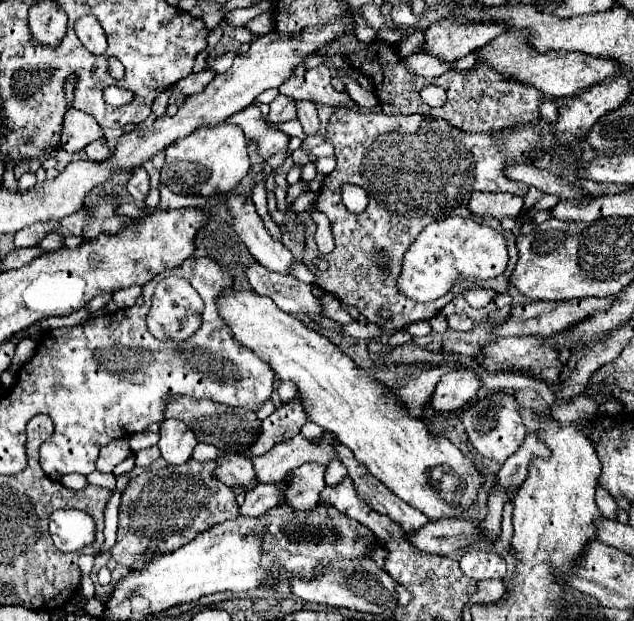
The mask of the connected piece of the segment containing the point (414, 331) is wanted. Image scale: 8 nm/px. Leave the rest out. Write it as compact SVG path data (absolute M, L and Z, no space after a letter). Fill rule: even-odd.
M421 320L411 323L411 327L407 327L407 331L409 331L413 337L421 337L430 334L432 327L429 325L428 320Z

